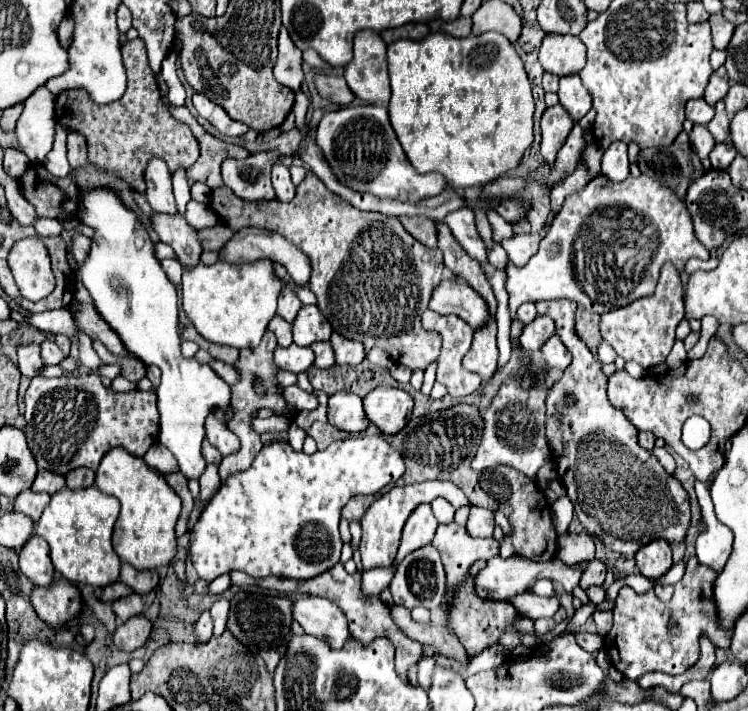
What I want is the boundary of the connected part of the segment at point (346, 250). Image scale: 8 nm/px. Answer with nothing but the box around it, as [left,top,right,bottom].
[211,172,443,370]

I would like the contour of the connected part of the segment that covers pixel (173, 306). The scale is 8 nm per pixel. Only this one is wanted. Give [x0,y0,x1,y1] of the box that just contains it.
[75,188,231,478]

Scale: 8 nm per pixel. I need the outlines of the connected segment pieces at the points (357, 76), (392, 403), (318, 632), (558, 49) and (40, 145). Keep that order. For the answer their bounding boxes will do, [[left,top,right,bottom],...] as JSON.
[[345,30,391,104],[363,386,413,436],[291,596,349,648],[539,34,585,76],[17,88,55,164]]

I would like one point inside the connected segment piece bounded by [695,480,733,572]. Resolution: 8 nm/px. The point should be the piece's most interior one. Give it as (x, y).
(713, 546)

